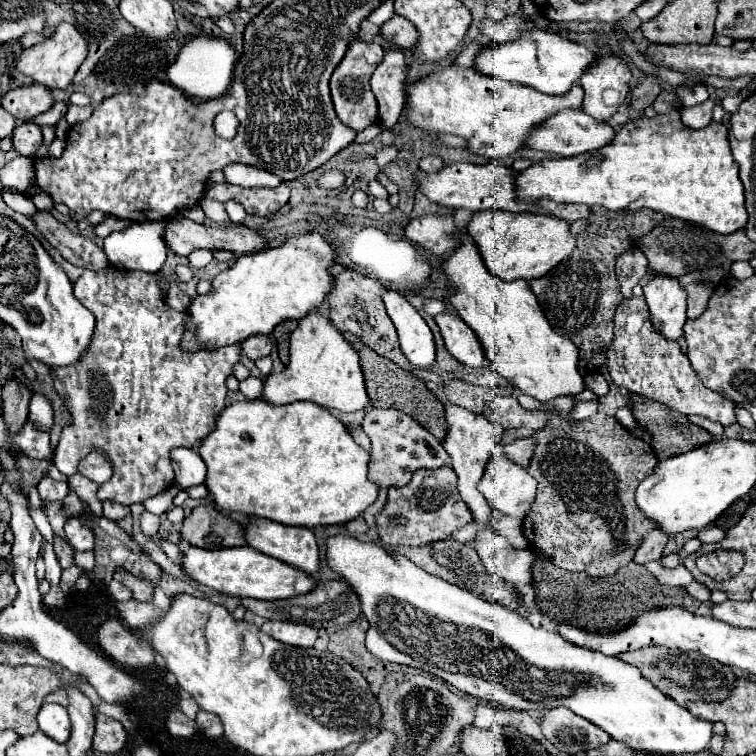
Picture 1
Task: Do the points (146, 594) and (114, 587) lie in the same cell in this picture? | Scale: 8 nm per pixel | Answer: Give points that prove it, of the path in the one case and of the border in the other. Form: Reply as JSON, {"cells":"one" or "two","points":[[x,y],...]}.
{"cells":"two","points":[[114,579],[117,580],[117,582],[121,582],[123,586],[126,586],[130,590],[130,593],[133,595],[133,599]]}

